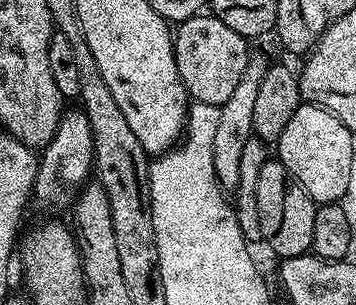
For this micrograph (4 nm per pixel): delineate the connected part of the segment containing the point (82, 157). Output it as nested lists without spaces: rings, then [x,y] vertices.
[[[66,111],[62,115],[55,130],[55,138],[51,138],[51,142],[39,156],[37,181],[33,184],[33,191],[36,199],[41,199],[43,203],[50,204],[53,208],[68,209],[77,199],[78,192],[85,187],[95,168],[91,122],[87,120],[85,111],[76,111]]]

